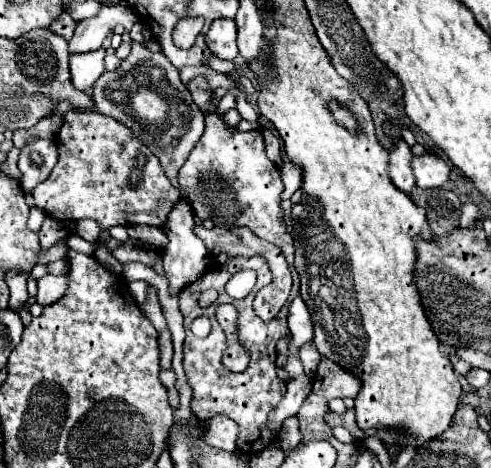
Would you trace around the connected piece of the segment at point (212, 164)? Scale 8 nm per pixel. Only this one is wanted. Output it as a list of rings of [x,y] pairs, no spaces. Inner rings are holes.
[[[204,76],[190,80],[186,88],[206,118],[206,130],[202,138],[178,172],[180,188],[186,190],[194,214],[202,220],[210,218],[214,224],[224,224],[224,220],[228,220],[228,224],[234,226],[248,226],[252,232],[256,232],[258,238],[280,246],[290,270],[294,270],[294,240],[290,234],[286,234],[286,224],[280,218],[280,194],[284,190],[284,184],[280,180],[278,166],[266,158],[262,132],[232,132],[232,128],[218,114],[218,108],[214,104],[216,90],[210,88]]]

